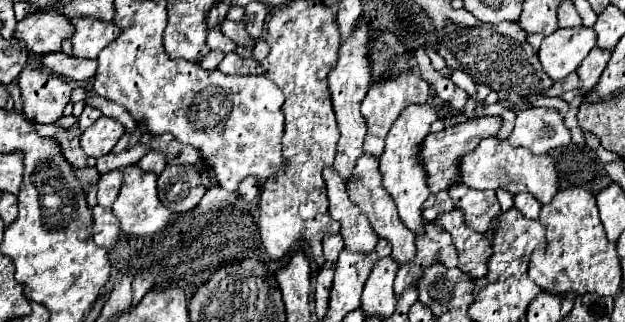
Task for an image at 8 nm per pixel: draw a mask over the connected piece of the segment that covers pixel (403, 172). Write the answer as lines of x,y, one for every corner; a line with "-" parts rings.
416,104
416,106
404,108
400,118
392,124
392,130
388,132
388,138
386,138
386,150
380,156
380,172
384,176
384,186
398,206
400,220
408,230
416,234
422,230
422,204
428,198
426,174
418,162
420,144
436,120
438,120
438,112
430,104
420,104
420,106

